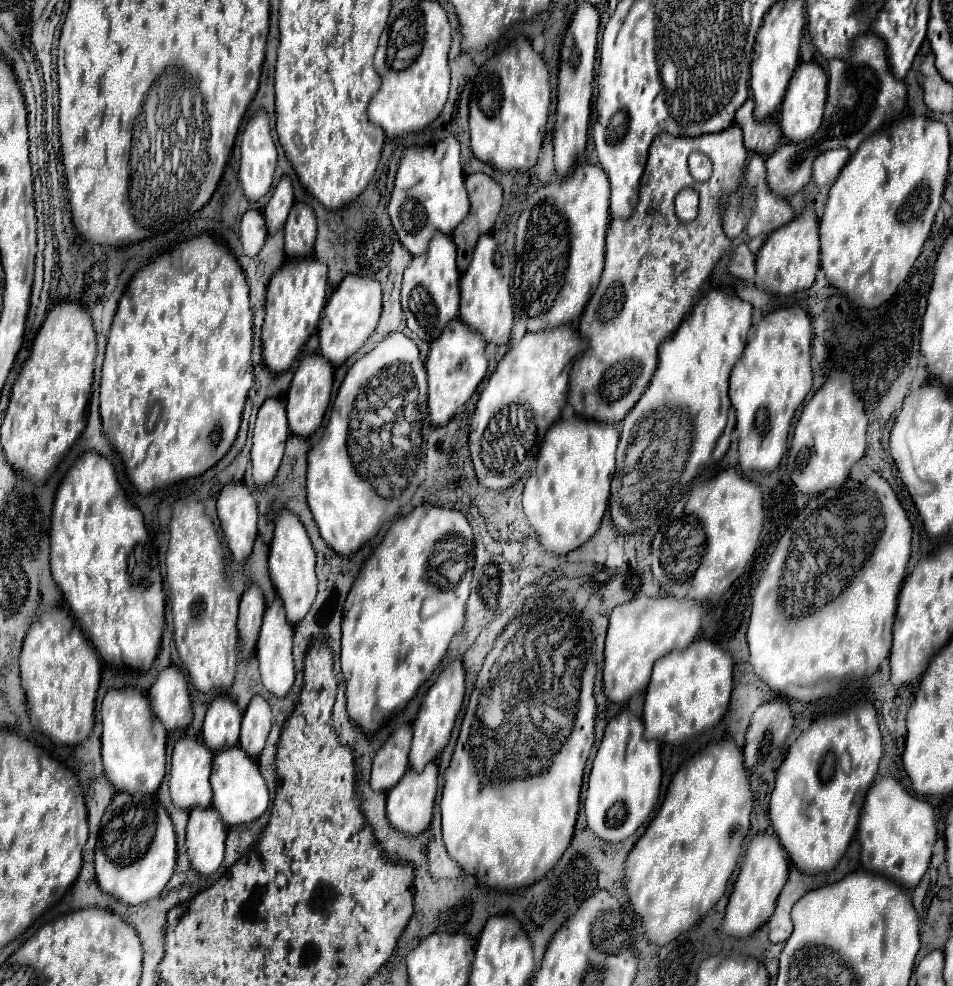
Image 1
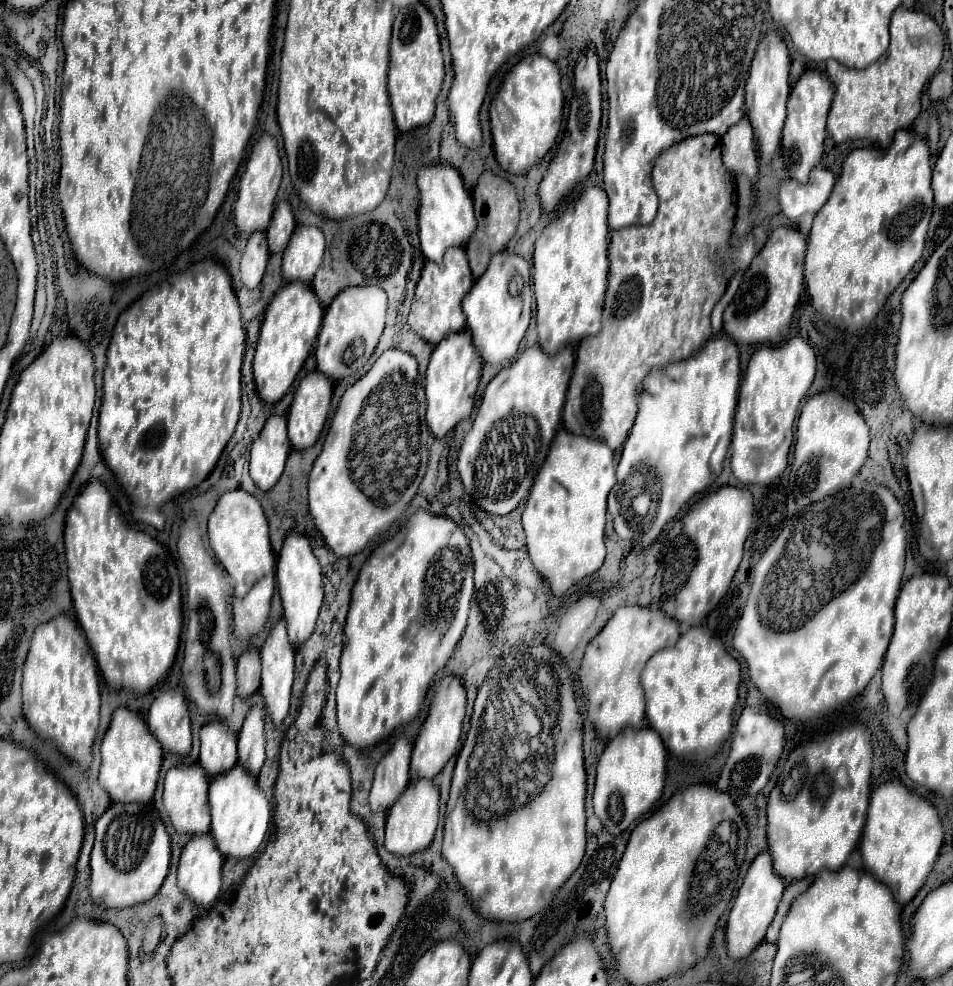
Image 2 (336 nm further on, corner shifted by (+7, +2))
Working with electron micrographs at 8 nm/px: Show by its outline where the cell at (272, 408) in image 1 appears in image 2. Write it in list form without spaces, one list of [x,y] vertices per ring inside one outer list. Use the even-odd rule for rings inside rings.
[[[270,416],[250,450],[250,476],[262,492],[270,490],[278,482],[290,448],[292,446],[286,436],[286,418]]]

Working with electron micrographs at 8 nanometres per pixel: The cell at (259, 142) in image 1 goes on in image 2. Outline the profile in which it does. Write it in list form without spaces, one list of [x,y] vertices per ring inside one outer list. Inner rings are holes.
[[[264,134],[254,144],[254,148],[248,156],[248,162],[246,162],[246,170],[240,178],[238,200],[236,200],[236,206],[234,206],[234,218],[236,218],[236,226],[238,226],[240,232],[250,234],[254,230],[266,230],[268,228],[280,180],[282,180],[282,166],[280,166],[276,138],[272,138],[270,134]]]

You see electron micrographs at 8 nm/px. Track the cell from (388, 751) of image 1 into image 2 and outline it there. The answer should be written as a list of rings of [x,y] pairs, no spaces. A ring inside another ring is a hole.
[[[400,736],[394,742],[392,750],[378,762],[370,790],[372,812],[388,810],[408,786],[410,754],[412,754],[412,742],[406,736]]]

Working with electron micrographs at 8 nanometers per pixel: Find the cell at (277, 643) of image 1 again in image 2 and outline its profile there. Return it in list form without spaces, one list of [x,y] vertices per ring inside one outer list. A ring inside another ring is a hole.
[[[278,620],[264,646],[262,658],[262,684],[260,692],[266,702],[266,710],[272,722],[278,726],[290,708],[290,690],[294,680],[294,648],[286,636],[286,622]]]

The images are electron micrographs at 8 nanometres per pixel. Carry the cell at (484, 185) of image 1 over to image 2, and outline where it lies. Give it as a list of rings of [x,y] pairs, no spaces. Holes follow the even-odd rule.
[[[482,172],[478,178],[478,184],[474,186],[472,192],[474,198],[474,212],[476,212],[476,222],[478,222],[478,232],[468,240],[466,244],[466,254],[468,254],[468,264],[472,270],[474,278],[480,278],[488,266],[488,260],[492,254],[504,250],[504,246],[508,244],[508,240],[514,236],[514,230],[518,226],[518,214],[520,214],[520,206],[518,206],[518,196],[516,196],[516,188],[506,182],[504,178],[492,174],[492,172]]]

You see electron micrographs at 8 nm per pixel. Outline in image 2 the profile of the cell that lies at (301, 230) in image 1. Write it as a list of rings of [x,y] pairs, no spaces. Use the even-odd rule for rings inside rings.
[[[296,226],[282,260],[282,276],[286,282],[302,280],[312,282],[322,256],[324,256],[324,234],[316,226]]]

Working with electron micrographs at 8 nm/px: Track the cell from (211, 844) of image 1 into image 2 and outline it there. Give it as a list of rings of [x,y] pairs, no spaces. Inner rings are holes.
[[[210,832],[196,834],[182,848],[178,886],[196,902],[210,906],[220,894],[224,856],[216,850]]]

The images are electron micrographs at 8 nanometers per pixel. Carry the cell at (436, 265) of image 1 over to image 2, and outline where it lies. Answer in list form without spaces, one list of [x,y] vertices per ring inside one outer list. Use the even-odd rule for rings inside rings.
[[[456,246],[456,248],[448,250],[444,254],[442,264],[436,264],[436,262],[428,260],[424,264],[424,270],[422,270],[420,280],[416,284],[412,310],[410,310],[410,316],[408,316],[410,328],[430,344],[438,344],[448,332],[464,330],[466,318],[464,318],[464,312],[460,308],[460,302],[470,292],[472,284],[474,284],[474,280],[472,280],[470,268],[468,268],[464,248]]]

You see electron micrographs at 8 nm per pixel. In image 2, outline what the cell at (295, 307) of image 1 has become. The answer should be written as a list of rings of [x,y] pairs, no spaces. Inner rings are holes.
[[[288,282],[274,294],[266,308],[254,354],[254,382],[264,402],[278,402],[288,392],[314,346],[322,324],[322,314],[320,300],[306,282]]]

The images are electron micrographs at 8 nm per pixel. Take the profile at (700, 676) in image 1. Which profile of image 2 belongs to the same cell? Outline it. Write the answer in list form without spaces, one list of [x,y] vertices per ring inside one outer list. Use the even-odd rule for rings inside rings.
[[[704,626],[692,628],[680,636],[676,646],[660,650],[654,654],[644,672],[642,672],[642,688],[646,692],[646,718],[650,726],[660,734],[664,746],[678,758],[696,756],[706,760],[716,754],[720,744],[730,736],[732,730],[732,712],[738,700],[738,684],[740,684],[740,666],[726,652],[724,644]]]

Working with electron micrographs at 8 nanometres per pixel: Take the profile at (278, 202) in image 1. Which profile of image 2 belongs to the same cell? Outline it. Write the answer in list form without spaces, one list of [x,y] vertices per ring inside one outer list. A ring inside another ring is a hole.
[[[286,200],[278,202],[274,214],[272,214],[272,222],[266,230],[266,236],[268,236],[268,246],[270,246],[270,252],[282,252],[294,232],[294,216],[292,216],[292,208]]]

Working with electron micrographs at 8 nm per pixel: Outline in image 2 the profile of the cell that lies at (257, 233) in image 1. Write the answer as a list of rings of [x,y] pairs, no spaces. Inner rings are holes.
[[[256,230],[256,234],[250,234],[246,250],[240,260],[240,278],[246,288],[256,288],[264,276],[266,262],[268,262],[268,244],[266,234]]]

